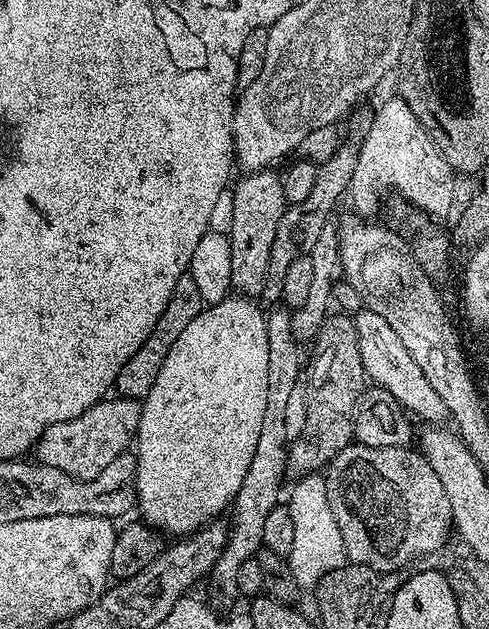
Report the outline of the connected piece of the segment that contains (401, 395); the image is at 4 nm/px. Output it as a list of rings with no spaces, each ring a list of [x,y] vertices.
[[[361,309],[361,313],[353,319],[353,326],[358,340],[359,354],[362,356],[364,373],[367,379],[379,389],[390,392],[392,398],[404,407],[418,414],[427,425],[444,426],[451,421],[450,412],[443,400],[440,399],[424,372],[414,362],[408,349],[391,328],[388,322],[379,314]]]

